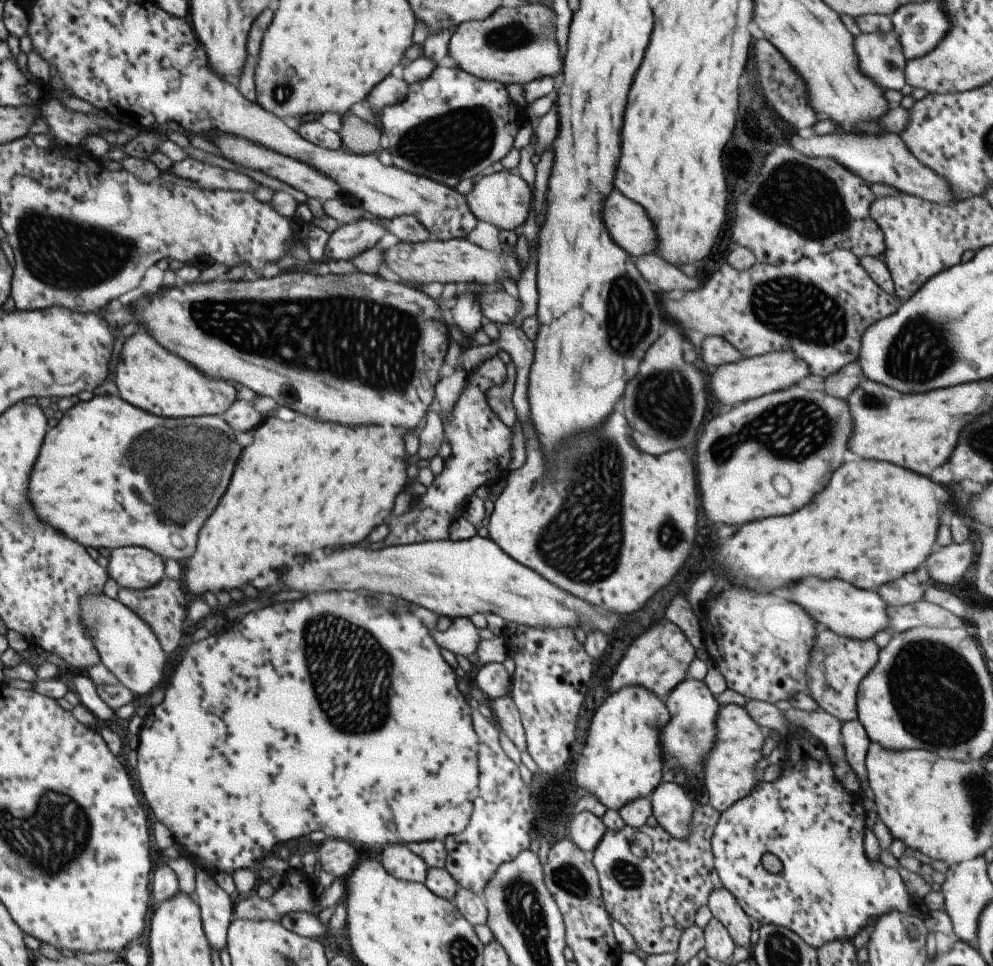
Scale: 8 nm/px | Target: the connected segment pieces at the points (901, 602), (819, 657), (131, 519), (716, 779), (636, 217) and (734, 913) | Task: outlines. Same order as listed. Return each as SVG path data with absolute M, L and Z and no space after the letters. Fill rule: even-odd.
M903 576L895 580L885 582L874 589L875 594L889 606L905 606L923 599L922 586L910 577Z
M821 625L815 626L813 648L809 652L809 664L805 668L807 688L805 692L825 711L841 723L857 718L856 692L861 678L875 666L879 649L873 640L853 640L833 634Z
M103 393L101 395L94 395L89 401L75 403L63 413L62 418L58 420L53 428L47 430L39 448L39 456L37 456L37 460L31 466L31 478L29 478L29 484L27 484L27 490L29 490L27 494L31 496L29 502L35 508L33 512L37 512L37 516L41 516L43 522L47 520L47 524L51 528L55 528L57 532L61 532L67 538L75 540L84 549L94 548L98 550L98 548L107 548L108 550L115 550L115 548L119 547L137 546L150 550L153 554L161 556L161 558L185 560L185 558L189 558L189 554L193 554L195 536L197 536L197 530L199 530L201 522L211 514L211 510L215 508L217 500L221 498L221 494L223 494L223 490L225 490L225 486L229 482L229 476L233 472L235 460L239 456L239 450L241 448L235 442L235 432L231 432L231 428L221 420L219 415L201 415L191 418L157 417L131 406L131 404L118 396ZM207 492L211 492L211 500L209 500L209 504L205 508L203 506L191 506L191 504L205 504L207 502L207 496L205 496Z
M726 704L717 710L715 716L715 740L703 762L702 784L706 788L708 804L722 813L734 802L751 792L761 780L755 771L755 764L761 760L761 748L765 742L764 730L759 728L742 706Z
M611 190L611 194L603 200L601 220L611 240L629 256L647 254L653 250L655 234L649 218L641 206L635 206L635 202L629 202L617 194L617 190Z
M725 888L713 890L709 893L706 905L712 918L717 920L725 928L727 934L731 936L734 945L737 944L737 946L743 946L743 948L751 947L749 942L749 934L751 934L749 917L741 910L741 906L733 898L733 894L729 894Z

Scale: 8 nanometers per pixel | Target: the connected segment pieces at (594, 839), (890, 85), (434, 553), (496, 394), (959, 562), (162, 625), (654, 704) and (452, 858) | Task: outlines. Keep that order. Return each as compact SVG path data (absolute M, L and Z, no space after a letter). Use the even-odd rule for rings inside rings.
M582 811L573 814L571 821L569 821L568 838L571 838L571 842L581 852L591 853L605 831L602 818L597 818L589 811Z
M891 32L861 33L853 38L853 50L858 61L858 72L878 88L899 91L905 84L904 63L906 60L897 38Z
M482 532L463 541L419 542L371 552L361 546L333 550L289 570L289 588L282 591L289 590L373 590L373 594L393 594L447 618L497 614L504 621L529 628L581 628L585 633L599 630L607 637L617 620L623 618L615 612L597 612L591 603L553 586L537 572L507 556Z
M509 362L506 366L506 380L499 386L491 386L487 392L485 392L485 402L489 406L489 410L507 426L507 428L513 428L515 424L515 410L513 410L513 404L511 404L511 390L513 390L513 384L515 380L515 369L512 362Z
M965 541L961 544L952 542L949 546L939 548L937 552L931 551L922 565L933 582L953 585L966 578L974 566L973 557L971 542Z
M159 580L155 586L144 588L141 590L133 590L129 588L119 588L116 595L117 600L123 603L123 606L129 607L139 618L143 618L153 634L157 637L161 648L165 654L173 652L179 644L179 636L181 636L181 626L183 626L183 616L185 616L185 594L181 592L179 584L175 580Z
M623 686L617 692L609 695L593 714L587 728L585 745L577 762L573 784L581 790L590 792L603 804L607 810L619 810L627 802L637 798L649 797L655 787L662 781L661 773L664 770L663 756L659 750L659 730L667 724L669 712L665 708L664 700L657 698L653 692L641 686Z
M471 711L473 730L477 734L477 764L478 783L477 796L473 800L471 816L467 826L456 836L449 836L442 840L447 858L444 869L449 872L451 878L455 880L459 887L469 889L471 892L480 894L489 882L489 878L495 874L497 866L503 862L513 860L519 852L527 850L534 836L533 812L529 805L529 794L532 786L527 786L519 776L517 764L513 763L499 744L499 728L493 720L487 721L478 711Z

